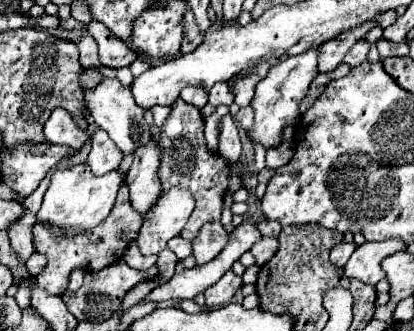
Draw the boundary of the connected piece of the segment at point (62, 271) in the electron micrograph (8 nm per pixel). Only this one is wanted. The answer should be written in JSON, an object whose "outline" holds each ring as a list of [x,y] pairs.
{"outline":[[[123,183],[123,187],[117,193],[115,205],[111,209],[111,213],[103,219],[103,223],[99,223],[93,229],[87,231],[79,231],[75,235],[65,235],[63,229],[59,227],[51,227],[47,223],[37,223],[33,227],[33,237],[35,237],[35,249],[43,255],[47,255],[49,263],[47,267],[37,275],[39,279],[39,287],[43,287],[45,291],[49,291],[51,295],[61,295],[67,291],[67,283],[69,283],[69,273],[73,269],[85,269],[85,271],[99,271],[115,261],[119,261],[125,253],[125,249],[129,247],[135,231],[139,231],[139,223],[143,223],[141,213],[137,213],[131,207],[129,201],[129,187]]]}

